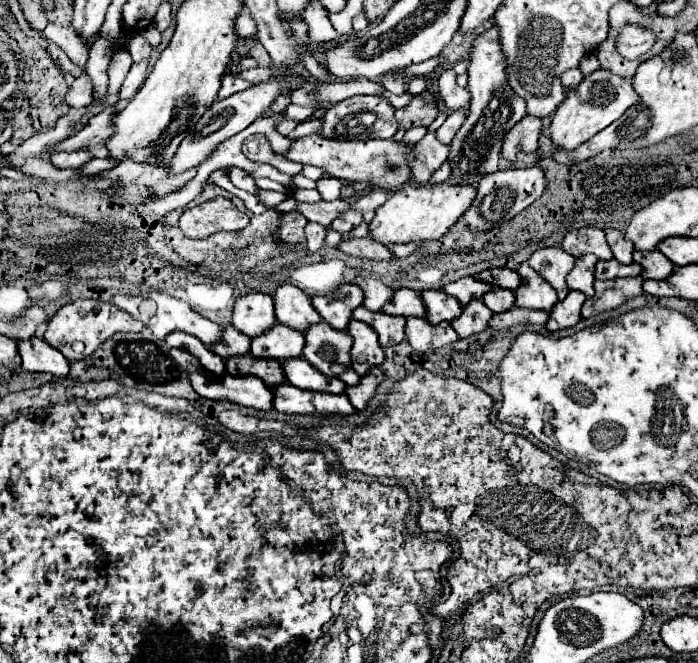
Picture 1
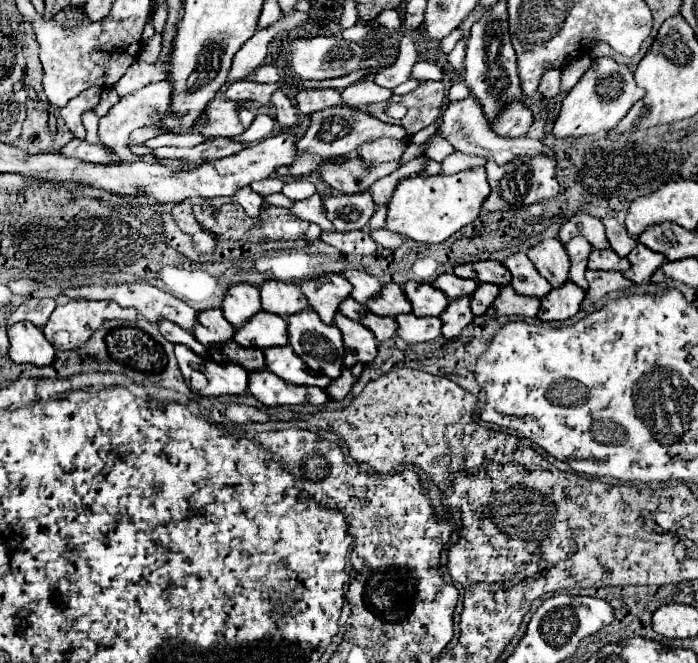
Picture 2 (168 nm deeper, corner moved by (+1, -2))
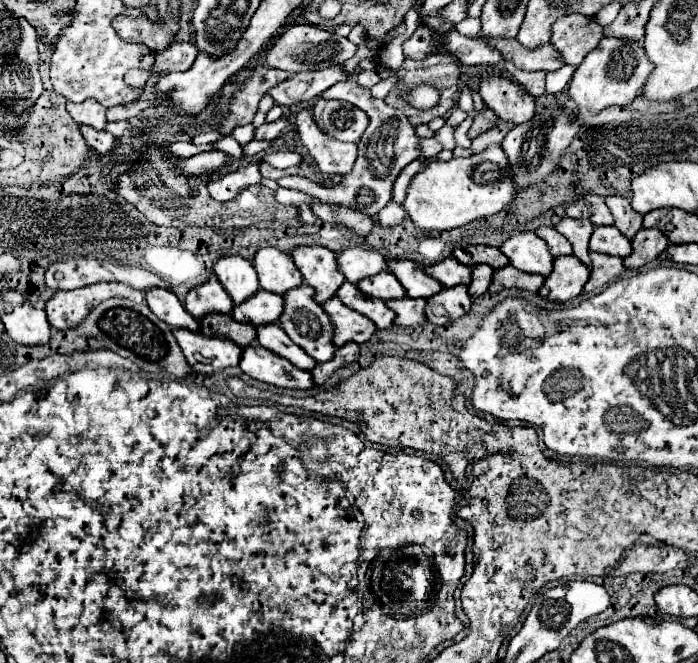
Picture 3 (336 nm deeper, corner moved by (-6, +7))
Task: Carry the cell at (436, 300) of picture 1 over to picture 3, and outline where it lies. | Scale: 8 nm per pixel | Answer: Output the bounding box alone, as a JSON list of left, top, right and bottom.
[388,261,442,299]

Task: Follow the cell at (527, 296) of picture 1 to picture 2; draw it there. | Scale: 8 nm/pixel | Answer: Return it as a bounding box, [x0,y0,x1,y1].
[503,252,551,296]

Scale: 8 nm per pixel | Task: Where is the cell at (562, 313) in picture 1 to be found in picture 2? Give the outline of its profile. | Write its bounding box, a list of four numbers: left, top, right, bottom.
[537,280,585,322]

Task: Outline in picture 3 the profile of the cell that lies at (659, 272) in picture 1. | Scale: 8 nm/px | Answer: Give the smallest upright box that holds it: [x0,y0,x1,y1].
[624,229,668,269]

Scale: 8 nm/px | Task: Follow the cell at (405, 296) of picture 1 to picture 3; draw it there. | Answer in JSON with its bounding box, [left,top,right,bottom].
[358,271,406,301]

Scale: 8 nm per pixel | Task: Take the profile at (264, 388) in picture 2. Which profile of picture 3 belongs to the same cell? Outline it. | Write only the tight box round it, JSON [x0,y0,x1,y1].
[240,343,316,389]

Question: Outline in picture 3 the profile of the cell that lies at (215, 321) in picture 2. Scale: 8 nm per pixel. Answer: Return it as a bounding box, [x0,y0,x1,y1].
[184,275,234,319]

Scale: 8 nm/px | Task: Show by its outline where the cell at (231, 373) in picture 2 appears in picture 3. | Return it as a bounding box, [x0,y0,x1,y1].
[174,329,242,375]

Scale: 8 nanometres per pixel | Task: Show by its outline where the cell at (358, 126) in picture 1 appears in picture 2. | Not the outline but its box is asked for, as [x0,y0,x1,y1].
[277,106,411,176]

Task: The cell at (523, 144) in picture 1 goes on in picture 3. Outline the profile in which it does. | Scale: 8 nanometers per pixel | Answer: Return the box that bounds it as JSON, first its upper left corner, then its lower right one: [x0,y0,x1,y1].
[478,75,534,125]

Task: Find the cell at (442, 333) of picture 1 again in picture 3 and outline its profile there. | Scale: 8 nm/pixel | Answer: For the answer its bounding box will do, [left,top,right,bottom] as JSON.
[386,297,428,327]

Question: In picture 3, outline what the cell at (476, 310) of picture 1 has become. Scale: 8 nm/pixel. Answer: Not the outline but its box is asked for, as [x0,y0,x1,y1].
[426,285,472,325]

